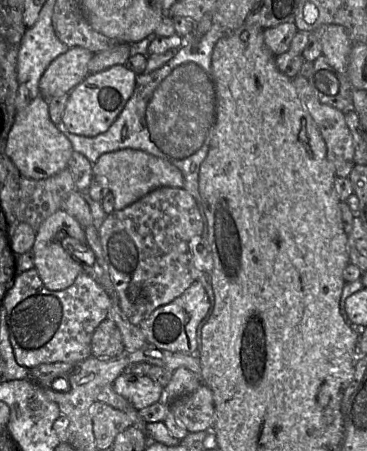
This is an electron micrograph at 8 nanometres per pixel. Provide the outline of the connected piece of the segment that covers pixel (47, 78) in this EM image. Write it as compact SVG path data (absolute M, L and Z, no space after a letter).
M71 47L56 57L40 78L40 96L48 100L69 94L89 75L87 65L92 57L92 52L81 47Z

